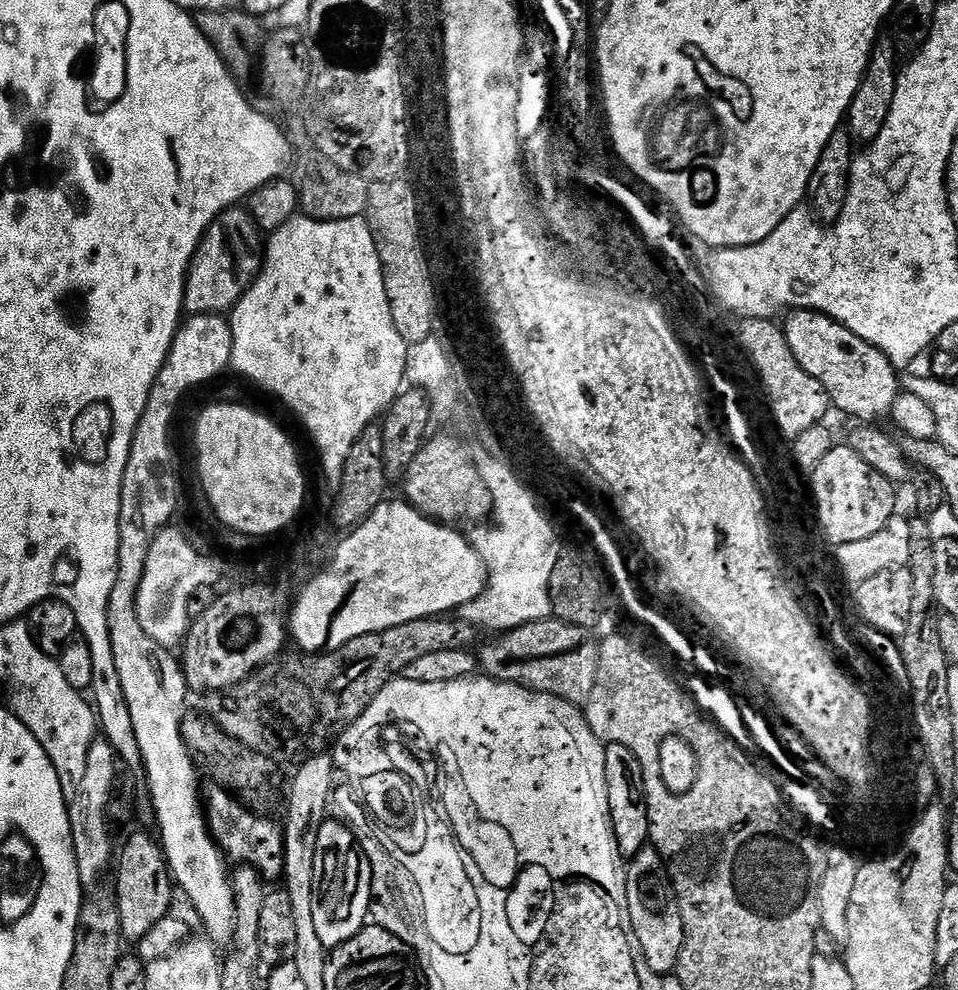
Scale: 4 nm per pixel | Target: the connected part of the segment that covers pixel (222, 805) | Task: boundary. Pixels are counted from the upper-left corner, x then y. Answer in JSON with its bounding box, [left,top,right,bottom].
[206,794,284,881]

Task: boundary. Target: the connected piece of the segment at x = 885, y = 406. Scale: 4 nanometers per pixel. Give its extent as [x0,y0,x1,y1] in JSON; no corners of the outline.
[782,310,902,422]

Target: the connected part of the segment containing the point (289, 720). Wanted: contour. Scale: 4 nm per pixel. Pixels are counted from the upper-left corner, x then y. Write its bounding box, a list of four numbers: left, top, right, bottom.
[203,614,478,762]

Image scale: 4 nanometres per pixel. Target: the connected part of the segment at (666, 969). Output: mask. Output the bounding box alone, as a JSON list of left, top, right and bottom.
[623,846,684,974]

